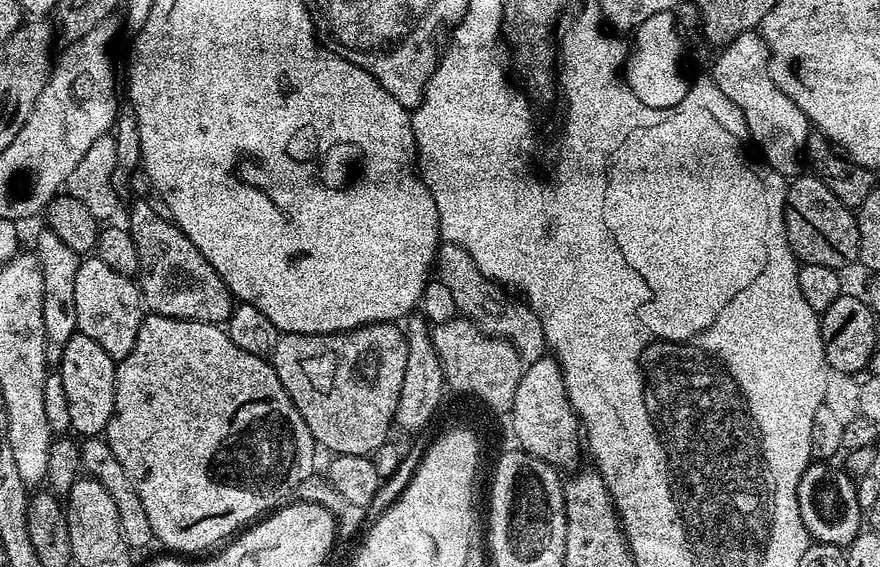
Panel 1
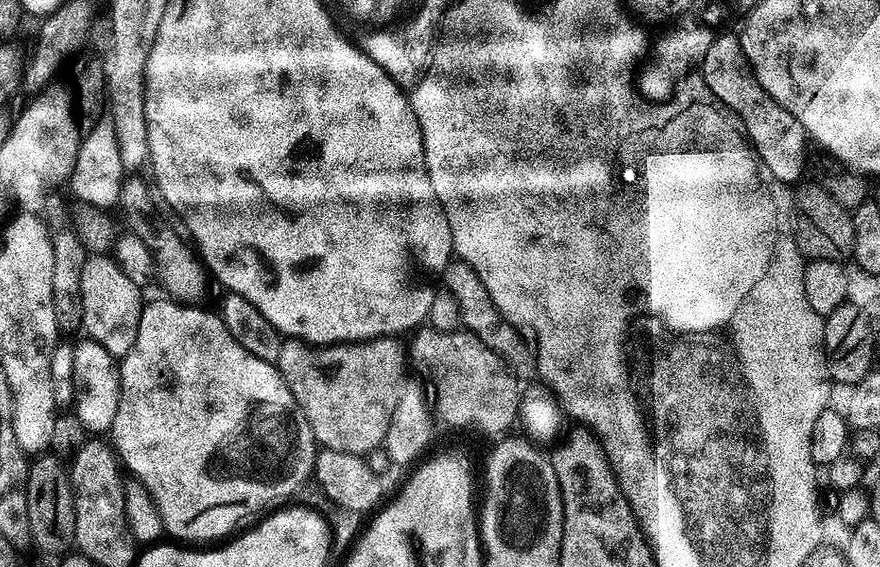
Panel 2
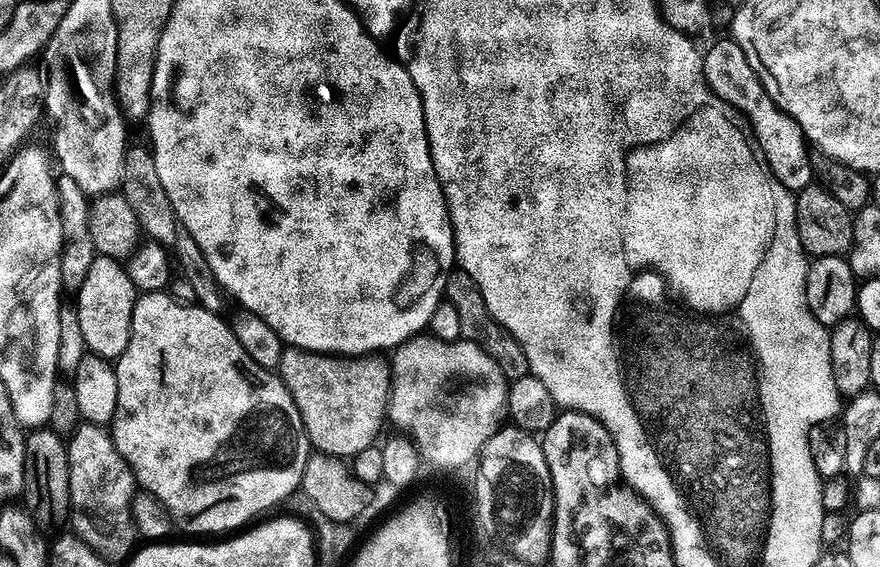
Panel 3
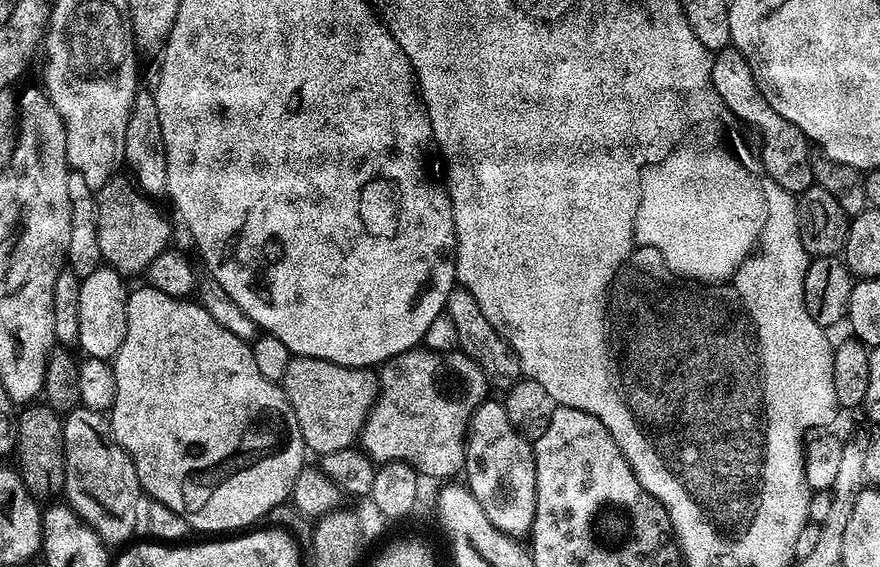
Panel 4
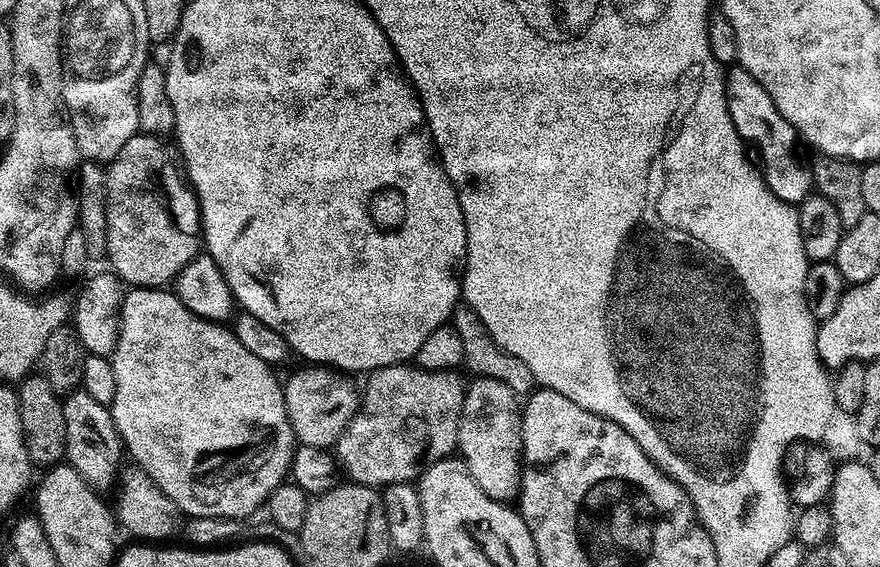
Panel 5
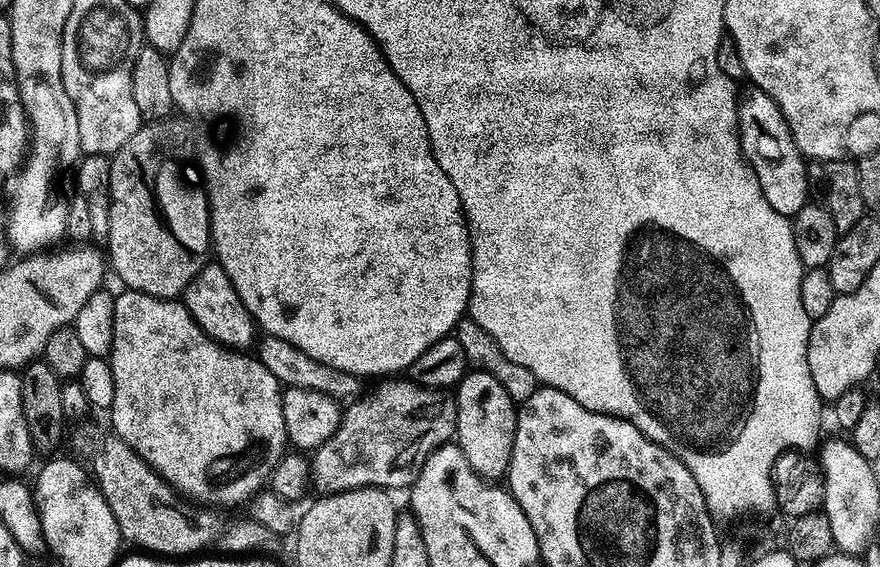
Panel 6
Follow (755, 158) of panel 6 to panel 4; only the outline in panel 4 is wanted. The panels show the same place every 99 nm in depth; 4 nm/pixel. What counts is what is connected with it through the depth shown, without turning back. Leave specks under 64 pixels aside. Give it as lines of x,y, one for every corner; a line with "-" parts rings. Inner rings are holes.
729,46
713,55
712,81
714,90
718,90
718,98
726,102
726,106
736,115
741,125
760,131
760,140
764,145
758,148
758,155
764,163
766,174
770,174
770,178
774,178
774,182
778,182
782,190
793,194
805,192
807,188
813,187
814,156
813,153
808,153
808,137
802,134
802,130
798,130
798,126
794,126
794,122
782,118
782,114
778,114
778,110
774,110
770,102
766,102
762,90
758,90
758,82
754,82
750,62
746,62
746,58
737,48

